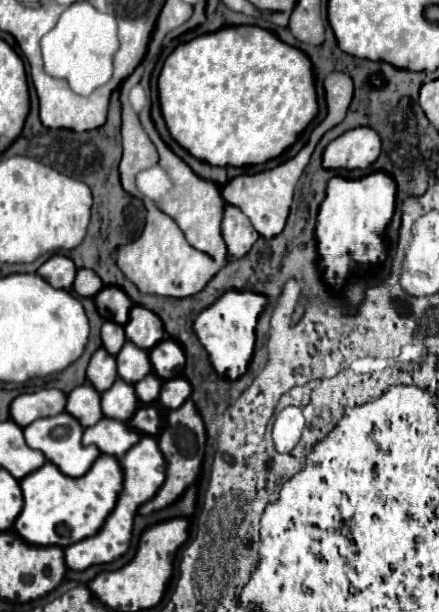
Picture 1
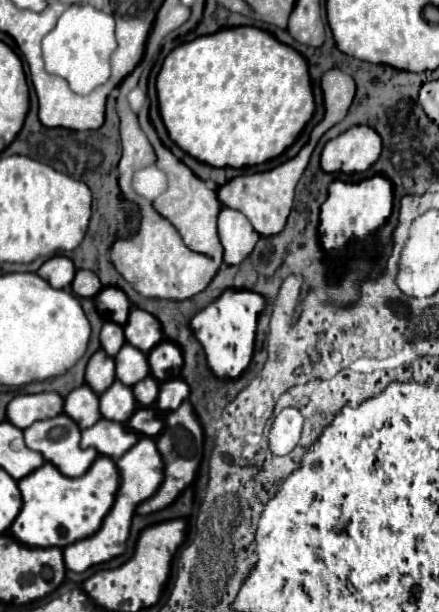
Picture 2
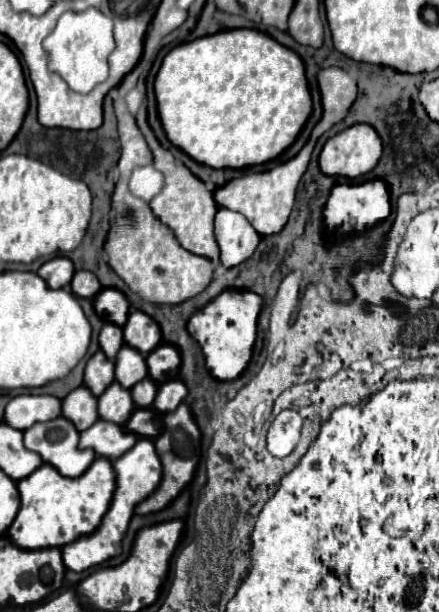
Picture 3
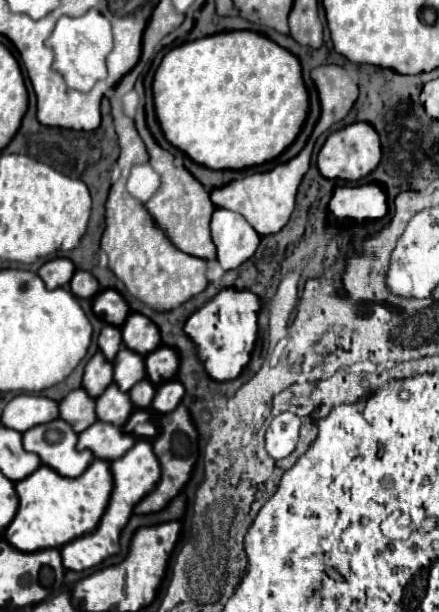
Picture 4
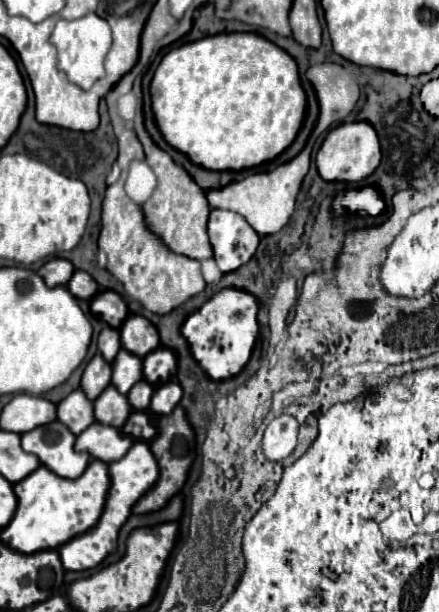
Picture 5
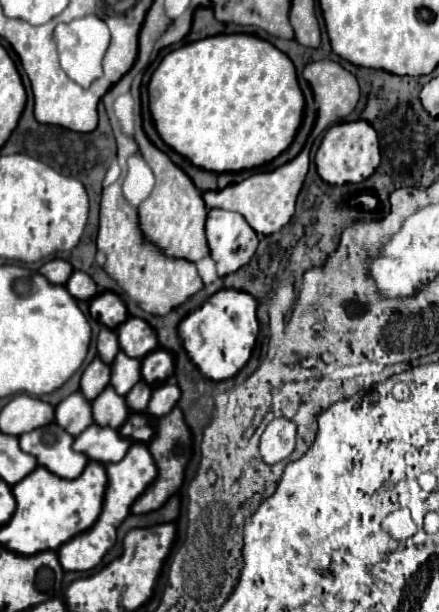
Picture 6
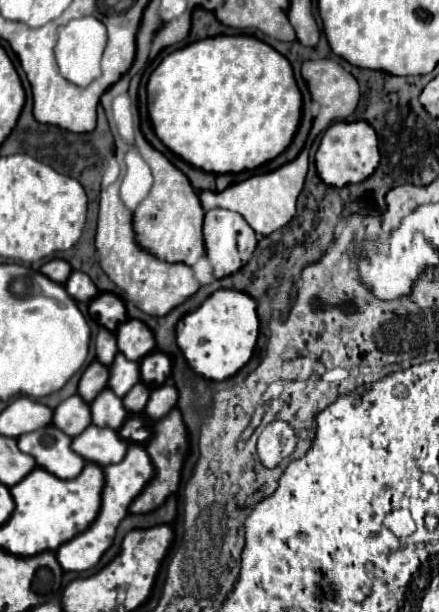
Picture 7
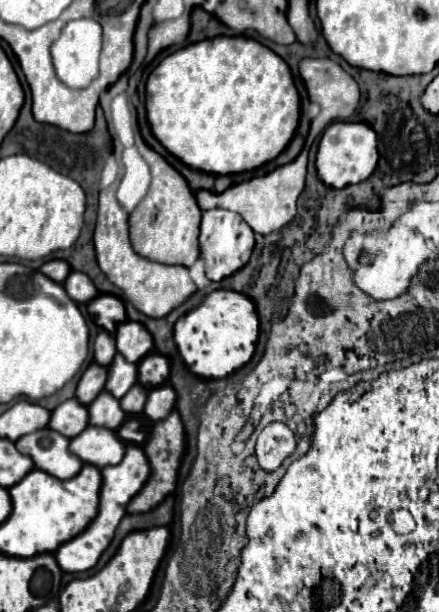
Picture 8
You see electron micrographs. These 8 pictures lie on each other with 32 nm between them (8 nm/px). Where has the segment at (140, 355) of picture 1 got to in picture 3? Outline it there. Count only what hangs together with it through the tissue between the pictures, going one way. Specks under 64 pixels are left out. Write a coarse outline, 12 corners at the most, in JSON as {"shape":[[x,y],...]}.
{"shape":[[122,346],[116,380],[124,388],[148,376],[146,358]]}

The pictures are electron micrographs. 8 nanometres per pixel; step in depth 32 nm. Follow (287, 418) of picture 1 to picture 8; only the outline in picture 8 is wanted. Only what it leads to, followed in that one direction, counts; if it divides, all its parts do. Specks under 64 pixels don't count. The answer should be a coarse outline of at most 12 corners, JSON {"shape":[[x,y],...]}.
{"shape":[[270,422],[256,442],[266,472],[276,470],[296,448],[284,422]]}

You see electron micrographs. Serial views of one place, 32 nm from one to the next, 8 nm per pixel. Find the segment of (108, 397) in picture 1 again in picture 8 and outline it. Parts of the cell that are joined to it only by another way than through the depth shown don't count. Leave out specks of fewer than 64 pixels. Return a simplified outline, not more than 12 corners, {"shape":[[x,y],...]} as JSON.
{"shape":[[108,390],[88,406],[92,426],[120,428],[126,412]]}

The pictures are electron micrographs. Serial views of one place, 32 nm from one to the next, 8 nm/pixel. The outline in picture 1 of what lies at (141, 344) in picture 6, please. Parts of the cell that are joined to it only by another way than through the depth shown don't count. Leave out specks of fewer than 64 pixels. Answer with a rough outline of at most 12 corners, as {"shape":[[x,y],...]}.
{"shape":[[138,304],[124,324],[126,338],[144,350],[166,334],[160,316]]}

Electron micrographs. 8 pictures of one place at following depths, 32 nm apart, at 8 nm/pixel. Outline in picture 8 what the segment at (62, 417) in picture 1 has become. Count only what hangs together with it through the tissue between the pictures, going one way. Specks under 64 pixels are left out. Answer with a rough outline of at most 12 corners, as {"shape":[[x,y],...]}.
{"shape":[[42,428],[16,442],[36,468],[60,480],[84,466],[70,438]]}

